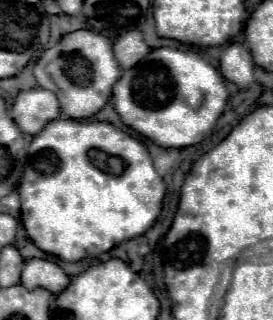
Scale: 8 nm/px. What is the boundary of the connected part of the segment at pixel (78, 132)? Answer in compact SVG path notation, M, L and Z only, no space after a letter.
M54 119L46 125L46 129L42 129L38 135L34 135L34 139L28 147L28 167L24 171L24 179L18 187L18 195L20 195L20 203L22 203L22 223L24 223L24 229L26 229L28 237L34 241L34 245L38 249L42 249L44 253L56 255L62 261L78 261L78 259L84 259L86 255L100 255L100 253L110 251L114 245L118 245L122 241L128 241L132 237L138 237L142 233L146 233L152 227L152 223L156 221L158 213L160 213L164 191L166 191L166 185L164 185L162 177L156 173L148 149L138 139L134 139L132 135L128 135L122 129L116 129L110 123L74 121L74 119Z

